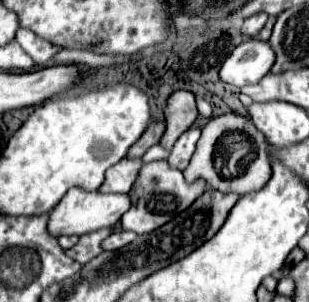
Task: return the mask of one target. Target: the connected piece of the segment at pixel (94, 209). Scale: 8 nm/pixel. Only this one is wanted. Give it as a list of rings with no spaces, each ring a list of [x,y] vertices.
[[[75,187],[69,189],[67,195],[51,209],[47,231],[51,231],[53,237],[61,237],[61,235],[85,235],[103,227],[113,227],[129,207],[131,207],[129,195],[105,195]]]

